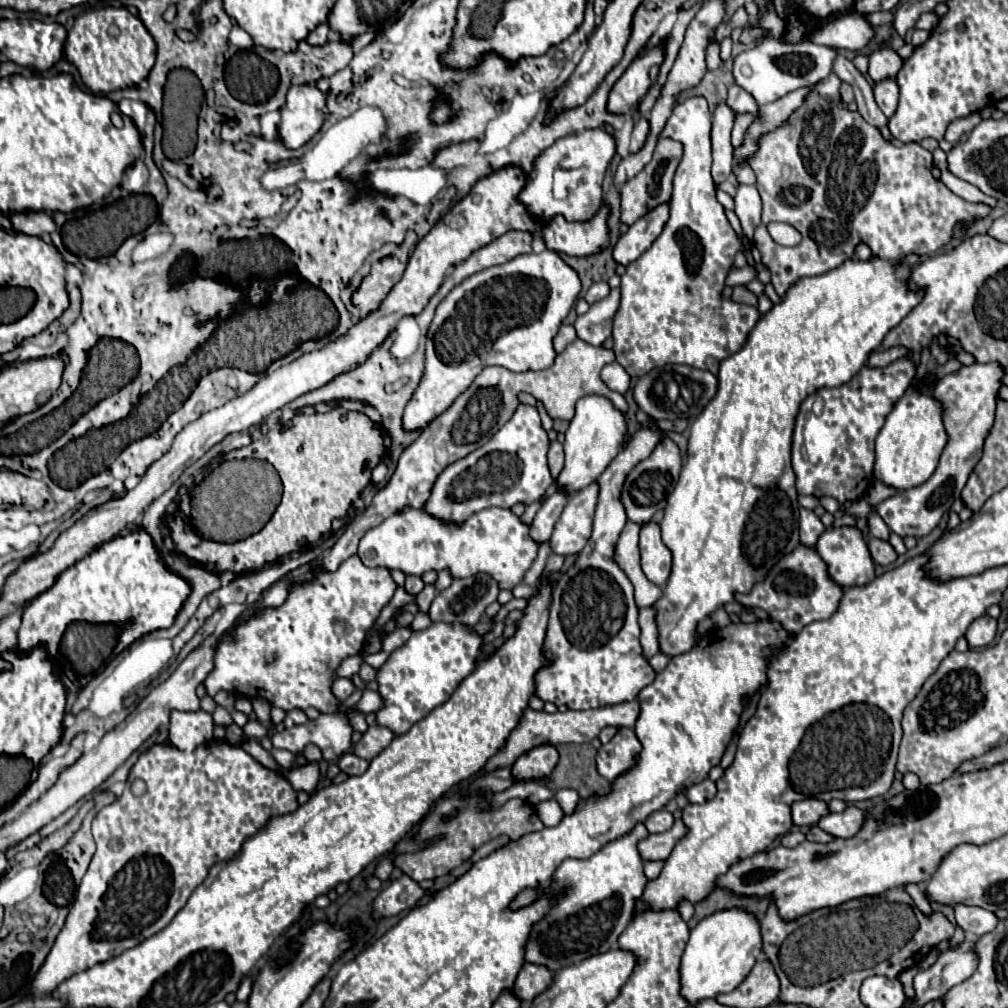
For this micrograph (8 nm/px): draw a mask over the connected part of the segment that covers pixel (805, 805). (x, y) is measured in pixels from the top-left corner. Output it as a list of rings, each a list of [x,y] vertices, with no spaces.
[[[803,799],[803,801],[797,801],[791,805],[793,823],[797,827],[813,827],[827,813],[829,813],[827,803],[819,801],[819,799]]]

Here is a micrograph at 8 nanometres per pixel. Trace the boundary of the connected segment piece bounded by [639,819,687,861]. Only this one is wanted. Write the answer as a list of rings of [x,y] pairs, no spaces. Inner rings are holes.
[[[677,819],[669,831],[649,835],[645,841],[639,843],[639,851],[641,851],[643,861],[647,861],[647,859],[663,859],[665,861],[671,855],[677,841],[683,839],[685,835],[687,835],[687,827],[681,819]]]

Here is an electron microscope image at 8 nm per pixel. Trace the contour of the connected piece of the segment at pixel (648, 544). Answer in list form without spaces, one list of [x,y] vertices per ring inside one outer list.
[[[655,521],[641,525],[639,535],[639,551],[641,551],[641,567],[647,579],[659,587],[663,587],[671,575],[671,551],[661,539],[661,527]]]

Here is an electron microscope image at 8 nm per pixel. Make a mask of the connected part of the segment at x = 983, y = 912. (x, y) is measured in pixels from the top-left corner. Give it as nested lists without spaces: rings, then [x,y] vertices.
[[[955,903],[955,919],[965,933],[973,933],[977,937],[993,931],[993,927],[997,927],[999,923],[995,913],[981,907],[969,907],[963,903]]]

